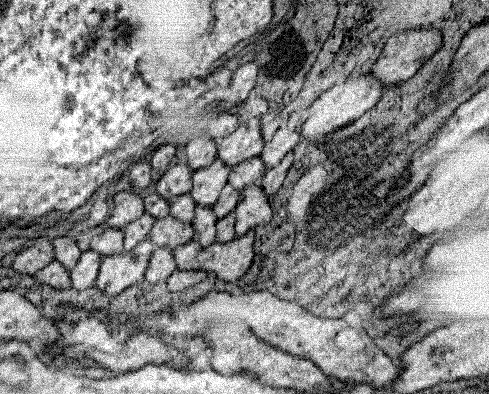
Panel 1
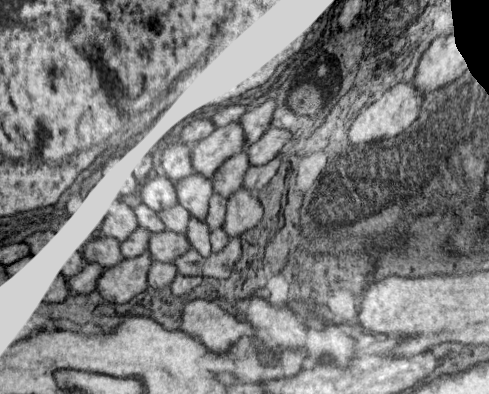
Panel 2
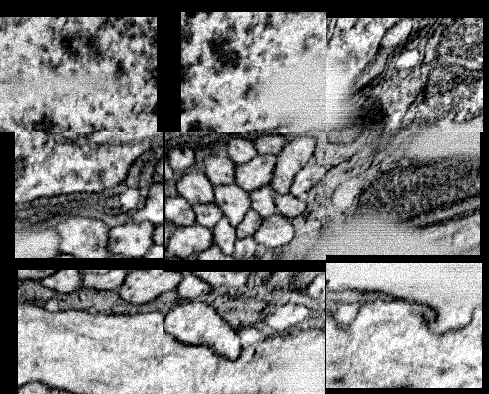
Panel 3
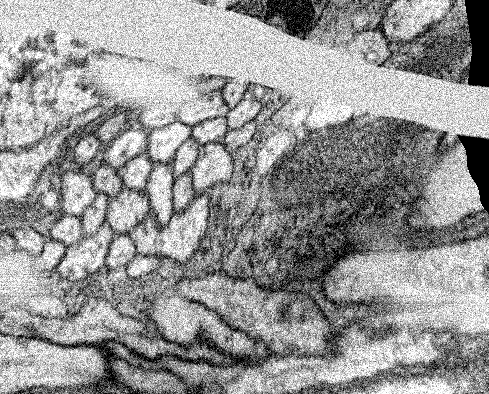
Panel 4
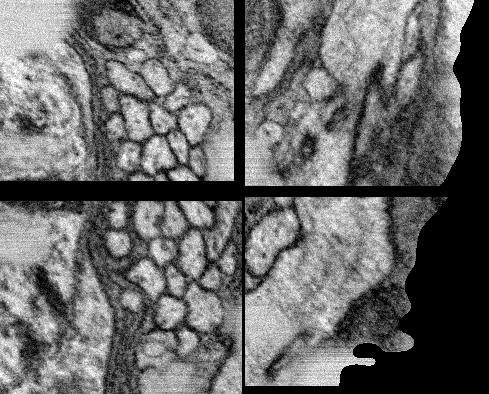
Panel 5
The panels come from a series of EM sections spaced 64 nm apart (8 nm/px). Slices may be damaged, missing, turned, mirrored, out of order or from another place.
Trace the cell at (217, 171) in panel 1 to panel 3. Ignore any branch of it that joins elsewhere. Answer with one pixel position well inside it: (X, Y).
(234, 202)

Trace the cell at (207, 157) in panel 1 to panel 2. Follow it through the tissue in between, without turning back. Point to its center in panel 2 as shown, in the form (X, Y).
(177, 160)

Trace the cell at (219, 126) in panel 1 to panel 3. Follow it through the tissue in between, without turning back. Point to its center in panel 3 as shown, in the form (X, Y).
(242, 148)

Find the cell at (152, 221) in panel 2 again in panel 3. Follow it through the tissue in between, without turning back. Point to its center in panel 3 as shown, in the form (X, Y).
(180, 212)

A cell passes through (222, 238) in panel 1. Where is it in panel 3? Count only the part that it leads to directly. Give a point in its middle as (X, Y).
(245, 248)

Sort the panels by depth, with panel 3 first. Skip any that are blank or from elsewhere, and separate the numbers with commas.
3, 5, 2, 4, 1

